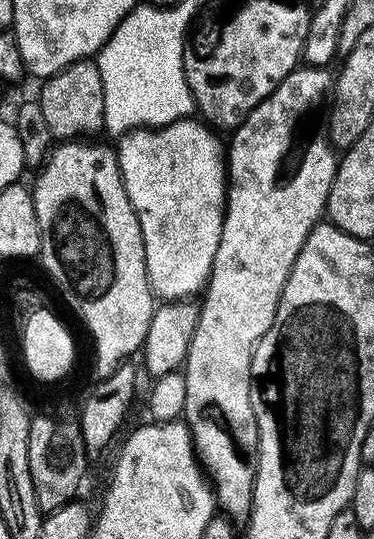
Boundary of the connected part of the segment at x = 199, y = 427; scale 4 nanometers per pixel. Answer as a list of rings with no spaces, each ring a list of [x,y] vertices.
[[[298,67],[231,134],[232,142],[226,145],[226,206],[222,229],[222,239],[218,243],[218,251],[214,255],[212,273],[208,276],[208,283],[203,290],[204,302],[199,302],[198,323],[194,327],[192,342],[188,348],[188,359],[182,366],[182,372],[186,379],[186,407],[184,408],[183,420],[192,434],[192,444],[195,446],[195,455],[202,462],[203,472],[210,482],[215,494],[215,504],[223,516],[233,522],[240,523],[245,520],[252,506],[252,488],[256,482],[256,467],[254,454],[256,452],[256,440],[258,439],[258,427],[254,419],[254,407],[250,403],[250,367],[252,356],[266,331],[270,331],[270,323],[274,323],[276,308],[282,295],[282,287],[294,267],[294,259],[298,259],[298,251],[302,251],[302,243],[306,243],[306,235],[316,225],[321,224],[328,208],[328,196],[330,187],[334,183],[334,175],[338,164],[338,153],[331,141],[328,139],[328,116],[332,114],[332,94],[334,92],[334,73],[328,67]]]

